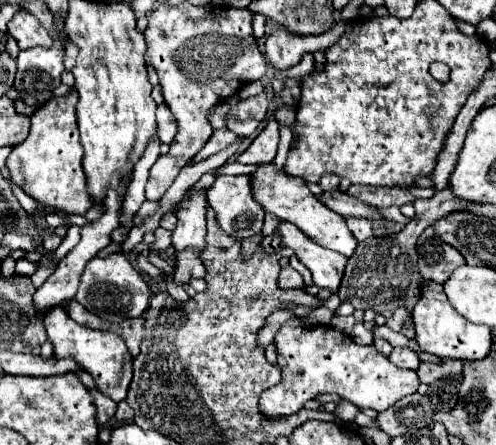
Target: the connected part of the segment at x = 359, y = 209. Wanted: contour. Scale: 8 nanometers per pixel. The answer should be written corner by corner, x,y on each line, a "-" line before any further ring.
339,189
323,191
321,193
321,203
327,205
331,211
343,215
343,217
365,217
365,219
381,219
381,215
361,199
355,199
351,195
345,195

